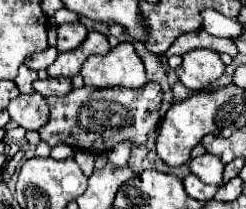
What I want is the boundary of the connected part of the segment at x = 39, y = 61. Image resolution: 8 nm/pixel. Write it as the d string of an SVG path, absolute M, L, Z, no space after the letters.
M48 47L44 53L34 53L32 57L28 57L26 65L28 65L30 69L34 69L34 71L48 69L48 65L52 65L52 63L54 63L56 55L58 55L58 51L56 51L54 47Z

